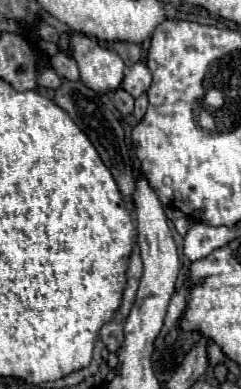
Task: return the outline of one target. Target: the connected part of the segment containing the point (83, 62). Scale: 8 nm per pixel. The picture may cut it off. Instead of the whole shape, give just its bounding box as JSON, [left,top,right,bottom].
[70,34,124,94]

